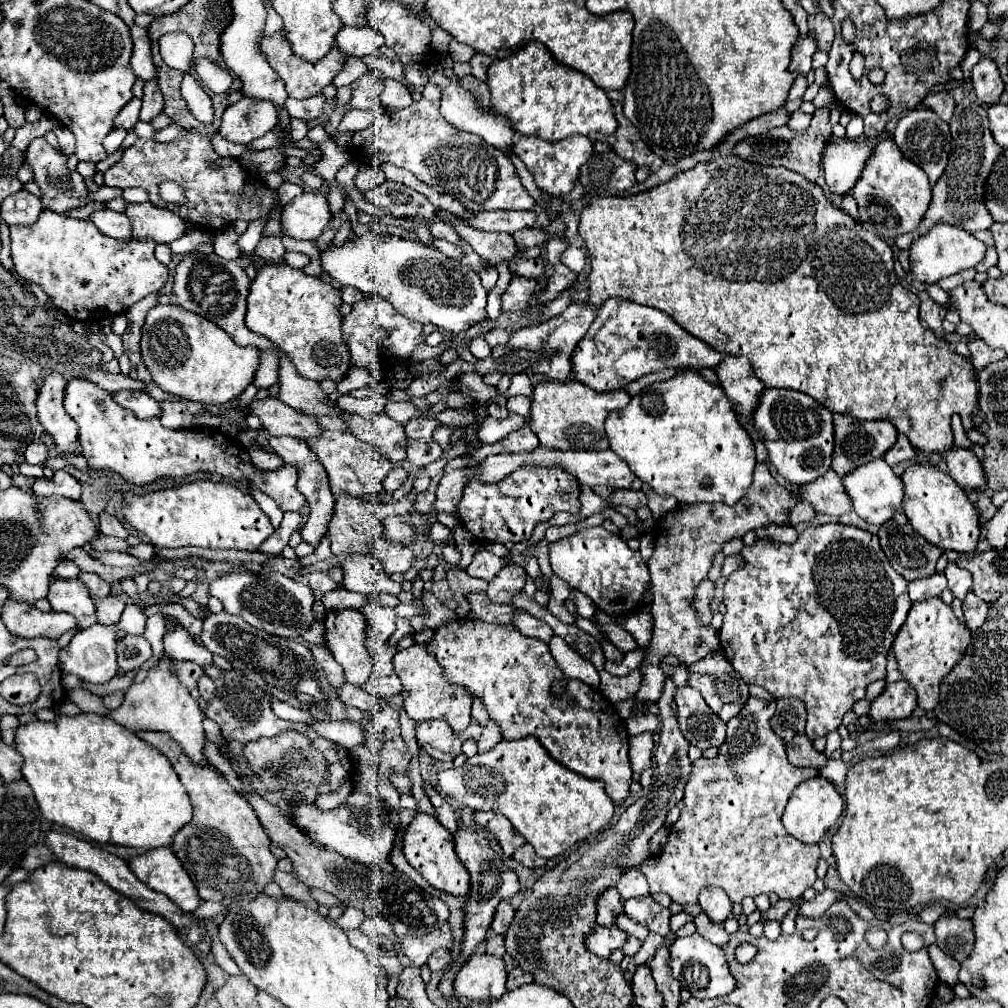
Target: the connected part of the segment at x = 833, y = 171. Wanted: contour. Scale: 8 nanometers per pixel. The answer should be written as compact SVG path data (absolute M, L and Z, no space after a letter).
M841 140L841 142L827 142L823 148L823 170L827 186L833 194L851 192L857 182L857 174L861 174L865 160L869 158L871 148L863 142L855 140Z

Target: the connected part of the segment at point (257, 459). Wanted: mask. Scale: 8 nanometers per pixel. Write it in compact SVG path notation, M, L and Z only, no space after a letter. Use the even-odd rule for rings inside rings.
M253 444L253 446L249 448L249 452L251 452L251 462L253 462L253 466L259 468L259 470L263 470L263 472L275 470L275 468L279 468L279 466L283 464L281 458L277 458L275 454L259 448L257 444Z

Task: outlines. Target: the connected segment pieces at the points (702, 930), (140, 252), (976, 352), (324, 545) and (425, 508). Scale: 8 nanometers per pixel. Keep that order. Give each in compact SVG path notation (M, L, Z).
M701 912L699 916L693 918L695 926L697 926L697 932L707 938L709 942L717 944L717 946L723 946L727 940L729 940L729 934L723 930L721 924L715 924L715 922L709 922L709 916L705 912Z
M43 210L39 220L31 226L9 226L11 232L11 256L15 270L21 278L39 284L53 306L65 316L77 322L113 318L127 312L129 306L139 302L151 292L157 292L167 282L167 266L163 266L155 254L153 242L117 242L97 230L91 220L75 220L51 210Z
M980 339L971 340L967 344L969 350L971 350L971 362L975 366L975 370L981 370L985 368L987 364L995 362L995 360L1001 360L1005 356L1003 350L991 350L989 346L985 346L985 342L981 342Z
M323 536L323 540L319 542L315 554L307 556L303 562L305 562L305 564L313 564L313 562L319 562L319 560L327 560L327 558L331 558L331 556L333 556L333 554L331 554L331 550L329 550L329 538Z
M433 490L421 492L421 494L417 494L417 498L415 498L413 510L419 512L419 514L429 514L429 512L431 512L431 506L433 506L433 500L435 500L435 492L433 492Z

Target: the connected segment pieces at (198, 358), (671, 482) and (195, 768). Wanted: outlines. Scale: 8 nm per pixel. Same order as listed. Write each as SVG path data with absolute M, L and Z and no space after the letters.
M157 304L149 310L143 326L141 356L153 382L161 390L207 406L235 400L253 382L253 374L259 366L257 348L237 346L233 338L211 320L173 304Z
M683 372L669 380L653 382L645 386L631 402L615 410L605 420L605 432L609 438L611 450L629 464L633 474L649 484L659 496L673 496L677 502L697 504L697 502L723 502L733 506L751 486L755 470L755 448L737 422L731 402L725 398L723 390L717 384L707 382L697 372Z
M137 730L135 734L159 748L169 758L181 784L187 788L193 806L193 820L173 836L171 850L195 882L201 900L227 904L241 898L255 898L259 892L263 892L263 886L271 882L277 858L271 854L271 842L265 830L261 830L257 814L249 802L235 792L225 774L221 774L217 768L211 764L193 764L181 750L179 742L175 742L167 732Z

